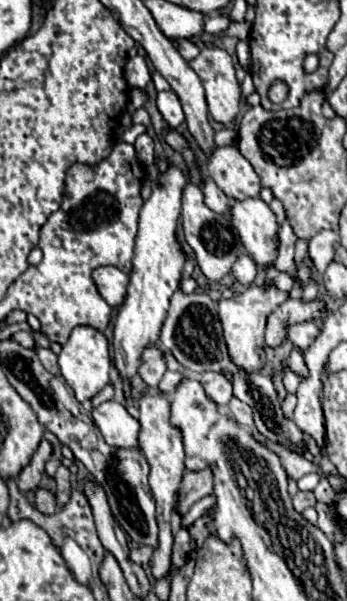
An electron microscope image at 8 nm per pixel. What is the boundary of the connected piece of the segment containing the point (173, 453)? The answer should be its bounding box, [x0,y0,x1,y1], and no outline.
[140,394,184,580]

